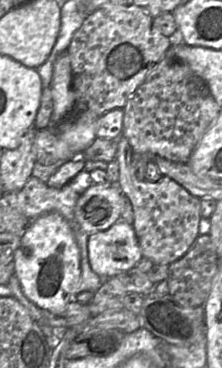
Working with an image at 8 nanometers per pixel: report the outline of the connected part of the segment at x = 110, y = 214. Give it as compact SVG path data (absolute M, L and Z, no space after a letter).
M110 182L93 183L78 198L74 214L88 235L111 227L122 212L122 192Z

